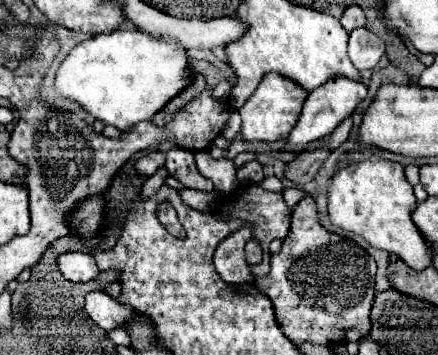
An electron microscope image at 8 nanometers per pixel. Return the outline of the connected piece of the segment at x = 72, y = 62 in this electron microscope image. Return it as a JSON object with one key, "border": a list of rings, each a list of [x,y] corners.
{"border":[[[113,30],[109,34],[97,34],[81,44],[77,44],[61,62],[53,90],[61,98],[77,102],[89,116],[101,120],[105,126],[115,126],[119,130],[129,130],[137,122],[151,120],[177,92],[191,84],[191,72],[187,64],[187,52],[177,48],[173,40],[153,40],[145,32],[137,30]]]}

